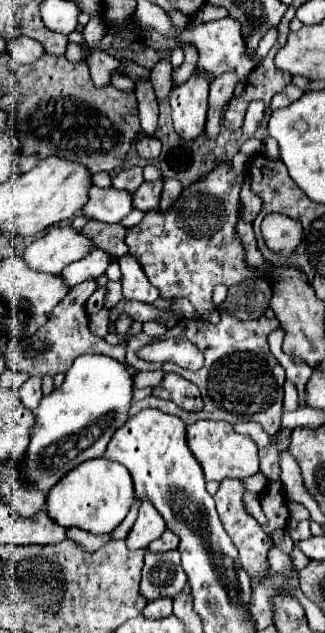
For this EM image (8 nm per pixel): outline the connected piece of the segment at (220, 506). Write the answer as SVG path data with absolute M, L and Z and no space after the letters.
M225 480L221 482L219 486L219 492L215 494L215 504L217 504L217 512L219 512L219 518L225 526L225 532L231 536L233 544L237 546L239 550L239 560L241 564L245 566L247 574L251 578L257 578L261 574L265 574L269 570L269 564L267 564L267 552L269 548L273 546L271 544L271 538L263 532L263 528L243 510L243 494L245 494L245 488L243 488L243 482L241 480Z

